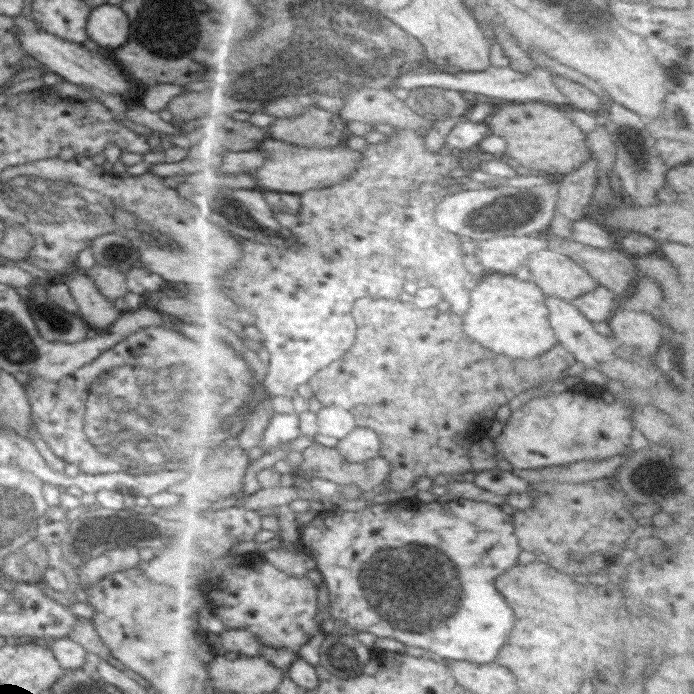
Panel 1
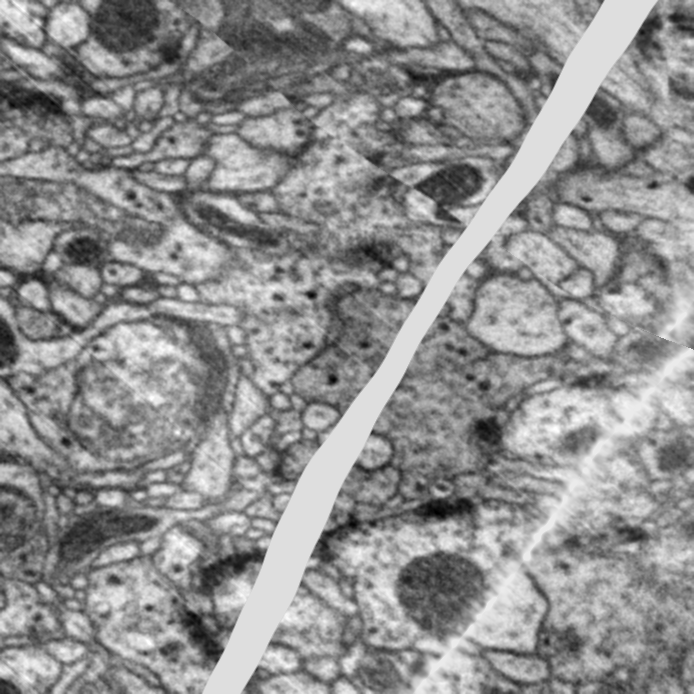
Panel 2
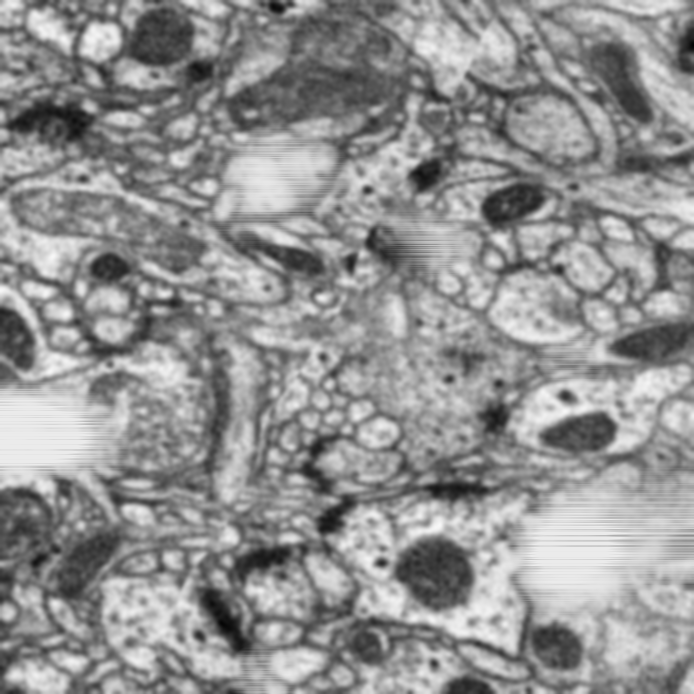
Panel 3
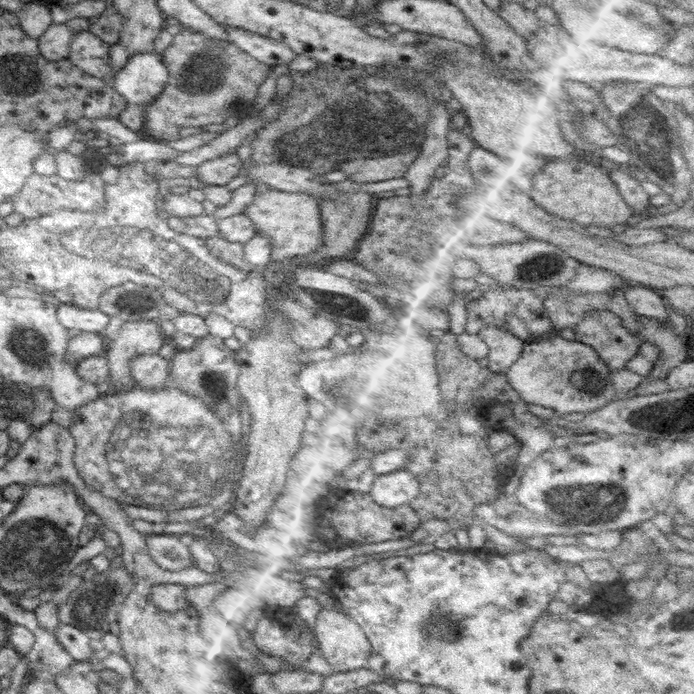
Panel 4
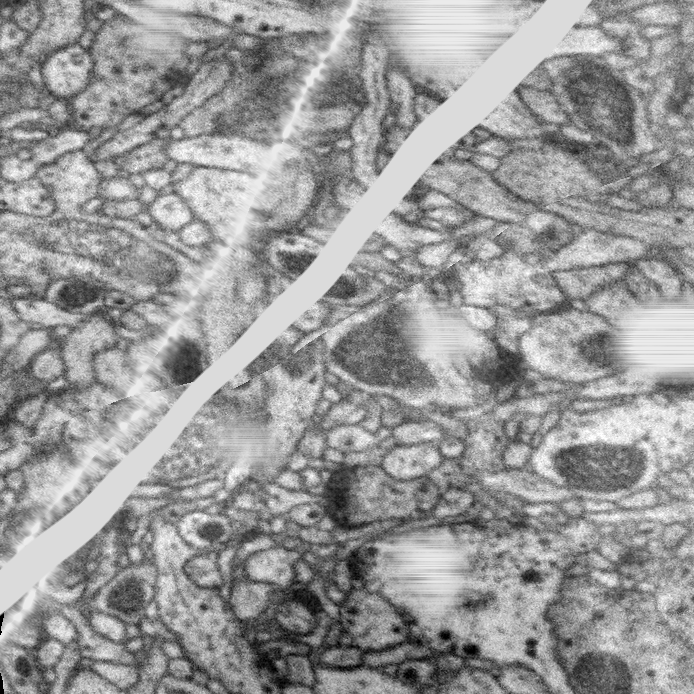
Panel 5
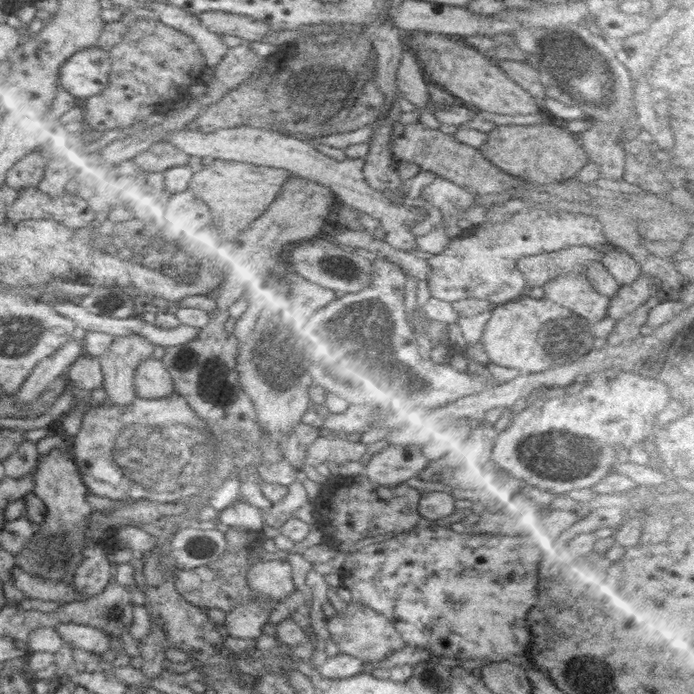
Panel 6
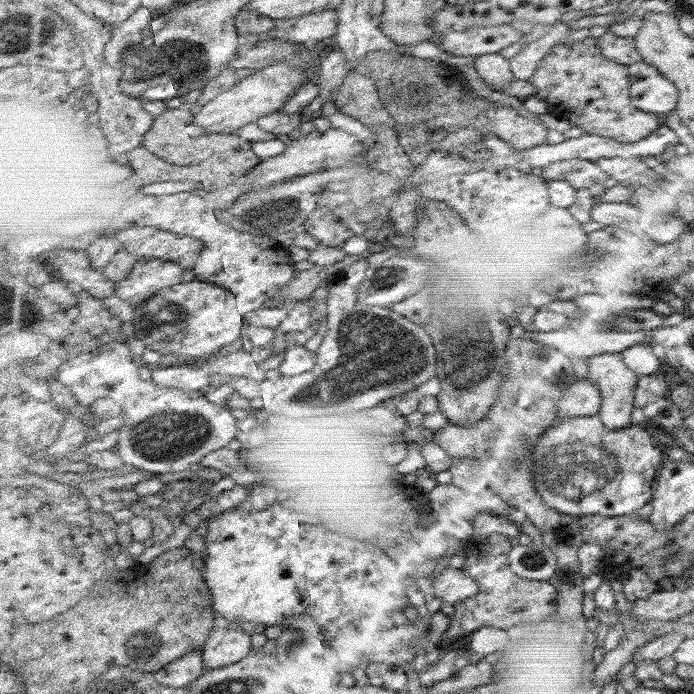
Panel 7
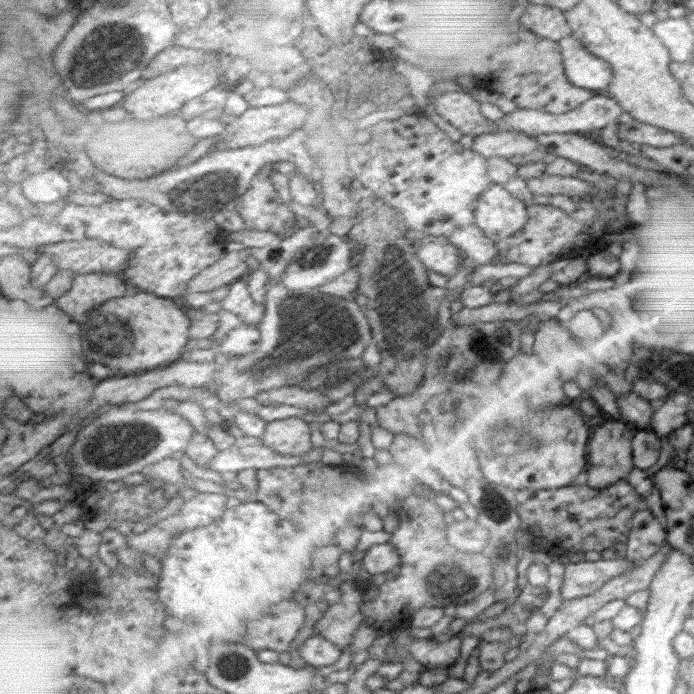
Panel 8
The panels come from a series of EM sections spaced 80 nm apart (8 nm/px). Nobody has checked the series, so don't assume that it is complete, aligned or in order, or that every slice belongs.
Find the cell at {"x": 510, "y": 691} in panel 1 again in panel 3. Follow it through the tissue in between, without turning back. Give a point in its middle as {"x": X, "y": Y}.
{"x": 481, "y": 658}

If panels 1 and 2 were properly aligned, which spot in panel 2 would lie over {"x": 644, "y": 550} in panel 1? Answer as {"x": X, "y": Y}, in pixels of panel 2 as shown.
{"x": 673, "y": 523}

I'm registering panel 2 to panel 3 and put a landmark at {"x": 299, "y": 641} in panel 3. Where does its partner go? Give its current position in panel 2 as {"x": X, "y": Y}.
{"x": 305, "y": 666}

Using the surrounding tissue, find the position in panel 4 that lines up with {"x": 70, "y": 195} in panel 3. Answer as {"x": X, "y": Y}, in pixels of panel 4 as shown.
{"x": 108, "y": 225}

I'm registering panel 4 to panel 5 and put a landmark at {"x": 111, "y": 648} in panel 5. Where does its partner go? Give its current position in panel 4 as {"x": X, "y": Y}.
{"x": 70, "y": 661}

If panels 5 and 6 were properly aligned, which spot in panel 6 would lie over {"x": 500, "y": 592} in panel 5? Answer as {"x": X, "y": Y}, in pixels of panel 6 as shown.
{"x": 483, "y": 594}

